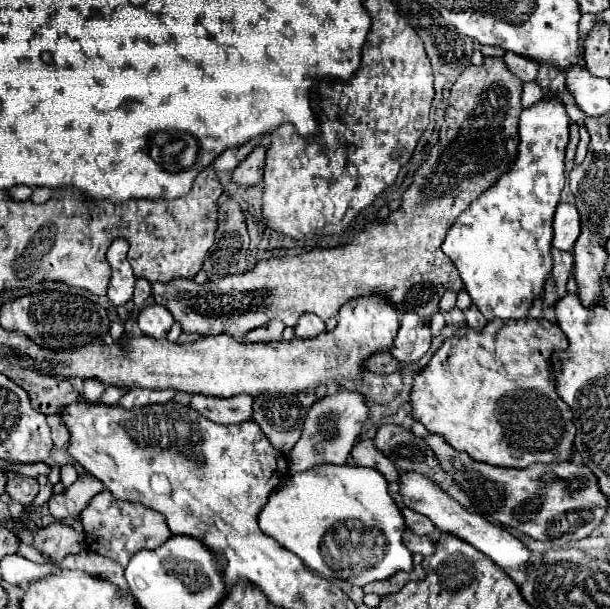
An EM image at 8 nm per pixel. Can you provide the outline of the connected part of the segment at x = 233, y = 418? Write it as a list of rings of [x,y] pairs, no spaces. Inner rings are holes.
[[[205,394],[191,396],[191,408],[217,424],[241,424],[249,420],[253,412],[251,406],[253,396],[229,396],[229,398],[217,398]]]

